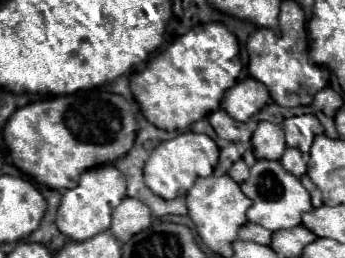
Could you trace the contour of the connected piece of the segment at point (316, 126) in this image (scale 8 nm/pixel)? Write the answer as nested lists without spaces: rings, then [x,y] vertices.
[[[298,115],[284,119],[282,129],[286,135],[286,145],[300,149],[302,153],[308,153],[312,139],[322,133],[322,125],[314,115]]]

